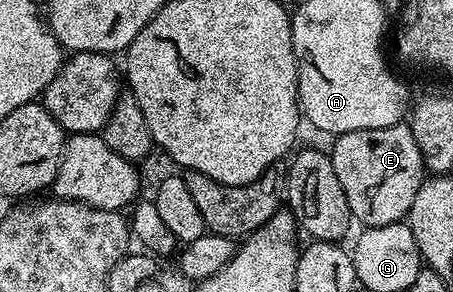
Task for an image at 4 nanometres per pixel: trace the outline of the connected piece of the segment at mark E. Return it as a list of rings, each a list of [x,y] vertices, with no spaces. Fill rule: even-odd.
[[[409,124],[380,127],[368,131],[348,131],[333,138],[334,146],[328,149],[336,179],[344,187],[350,216],[363,226],[397,225],[409,214],[412,199],[424,180],[422,156],[416,147]]]

